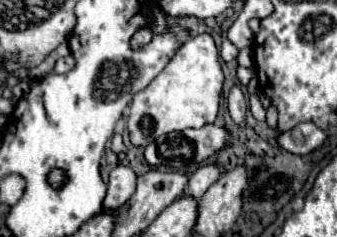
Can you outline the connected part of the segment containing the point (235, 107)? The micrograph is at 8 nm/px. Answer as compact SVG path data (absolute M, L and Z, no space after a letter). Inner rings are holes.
M233 87L229 93L229 113L233 117L235 123L243 123L245 121L245 113L247 113L247 99L241 93L239 87Z

